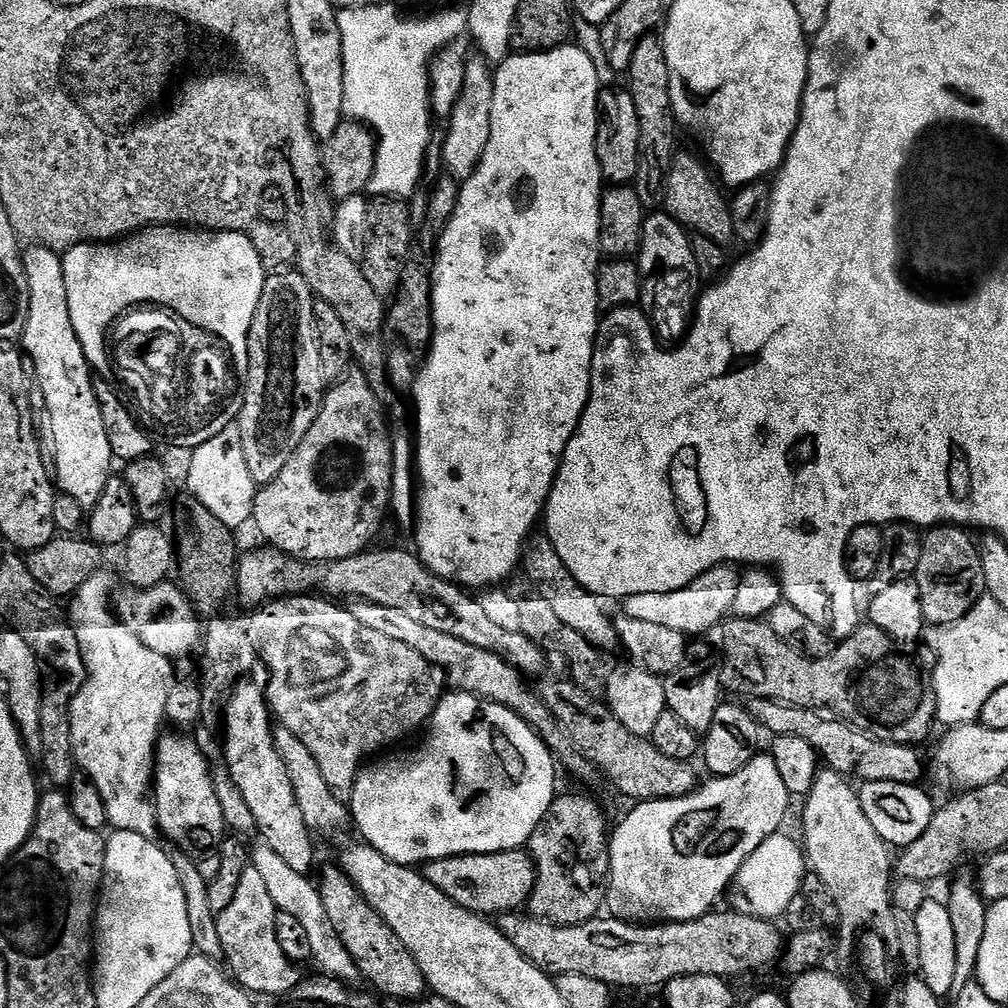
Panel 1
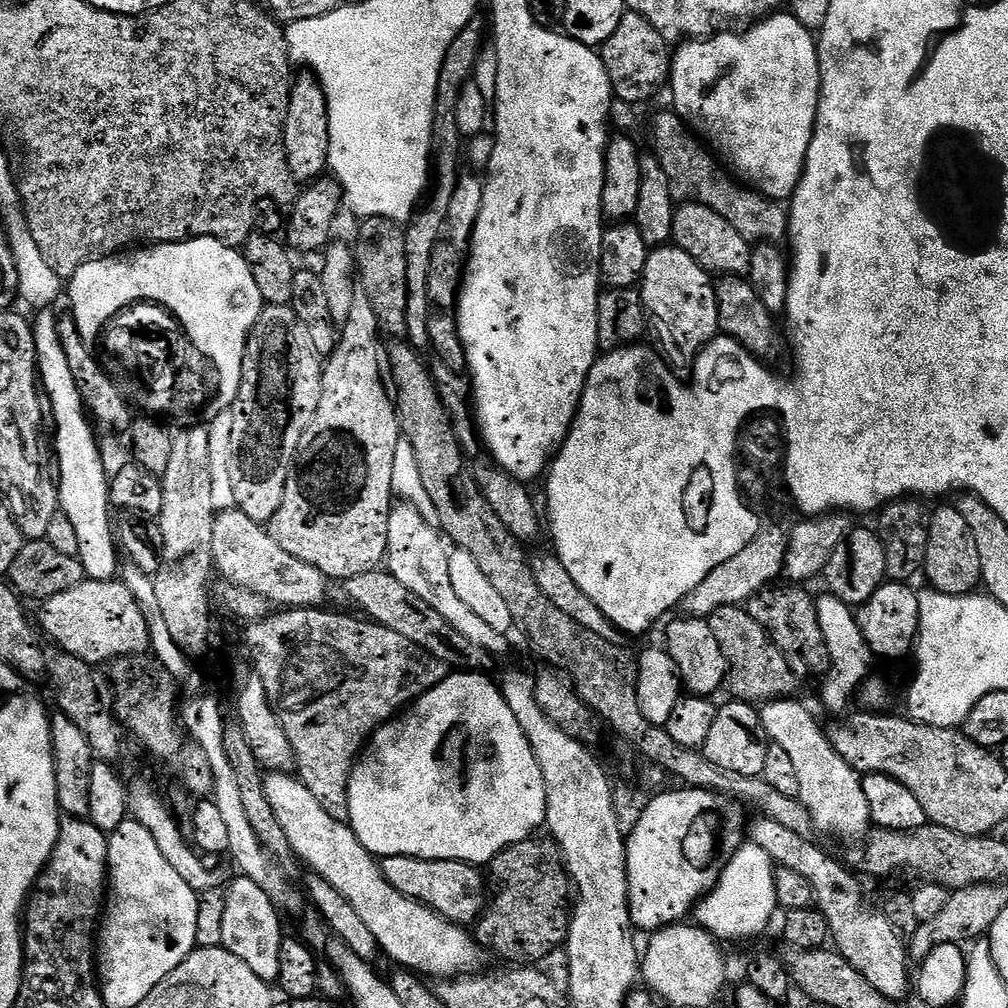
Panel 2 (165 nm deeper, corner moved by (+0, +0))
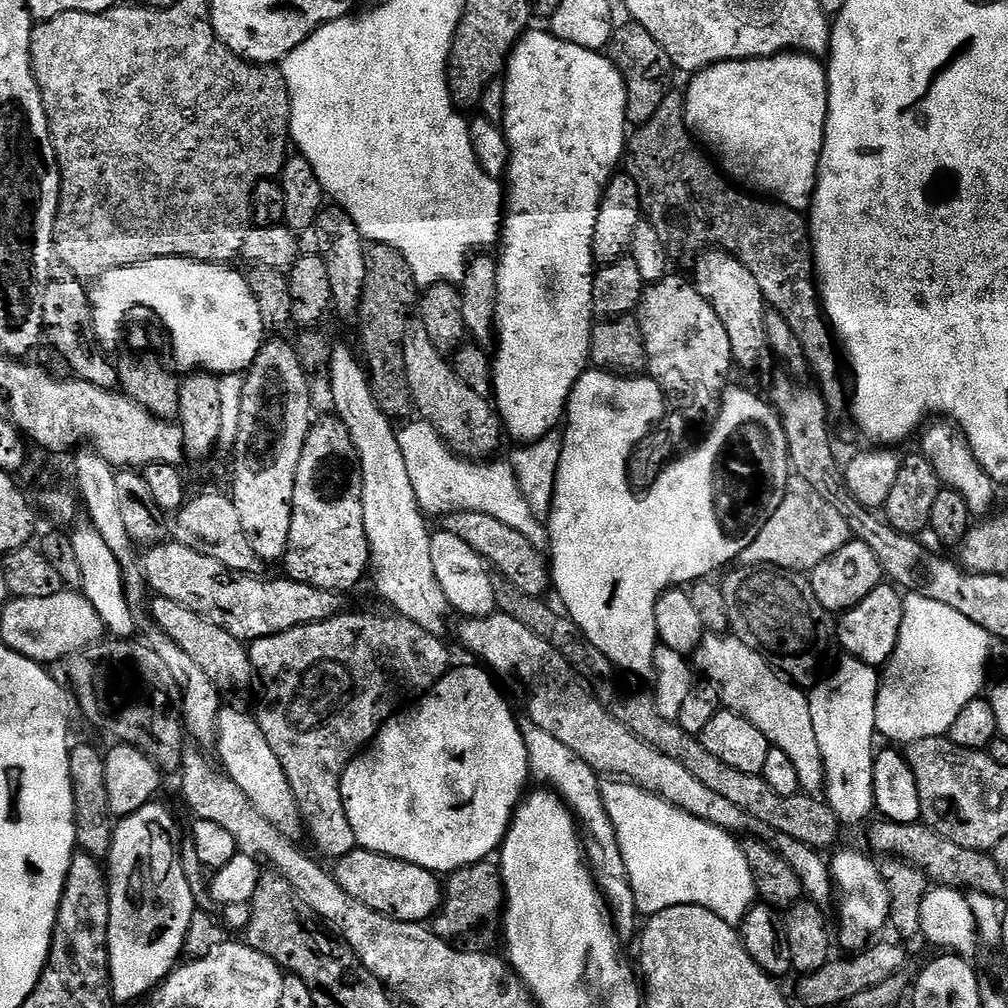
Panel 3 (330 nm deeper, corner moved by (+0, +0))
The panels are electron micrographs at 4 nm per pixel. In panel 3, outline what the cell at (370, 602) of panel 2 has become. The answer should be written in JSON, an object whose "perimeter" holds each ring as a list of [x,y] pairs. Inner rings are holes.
{"perimeter":[[[175,542],[154,544],[145,552],[148,553],[140,556],[140,569],[144,572],[145,585],[151,591],[153,588],[156,596],[165,596],[170,598],[170,602],[178,602],[178,606],[186,606],[186,610],[194,610],[194,614],[206,618],[206,622],[214,622],[214,626],[226,630],[226,634],[245,642],[282,634],[286,630],[294,630],[303,624],[317,624],[323,620],[329,620],[341,615],[346,608],[345,597],[339,592],[322,590],[310,586],[306,582],[287,578],[259,580],[261,578],[259,575],[230,570],[226,566],[222,566],[222,562],[218,562],[206,554],[198,554],[198,550],[185,544]]]}

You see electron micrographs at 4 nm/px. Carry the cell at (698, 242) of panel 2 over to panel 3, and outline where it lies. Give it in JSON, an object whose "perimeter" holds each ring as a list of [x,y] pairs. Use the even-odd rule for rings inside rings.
{"perimeter":[[[705,250],[695,257],[696,276],[694,283],[698,294],[710,302],[714,314],[718,314],[718,322],[726,326],[726,338],[730,338],[730,350],[733,361],[744,368],[752,368],[768,348],[766,330],[764,329],[764,313],[766,301],[758,286],[758,278],[738,262],[729,252],[723,250]]]}

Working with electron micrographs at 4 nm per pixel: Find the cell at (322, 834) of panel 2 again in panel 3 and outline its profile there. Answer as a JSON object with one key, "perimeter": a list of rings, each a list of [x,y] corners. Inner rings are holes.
{"perimeter":[[[221,707],[216,716],[214,751],[220,755],[219,767],[235,782],[238,790],[242,790],[242,794],[246,794],[246,798],[250,798],[250,802],[258,806],[260,813],[286,835],[299,837],[300,828],[302,829],[300,808],[296,804],[290,782],[278,762],[278,754],[270,750],[270,742],[266,742],[255,715],[248,713],[247,716],[240,708]]]}

